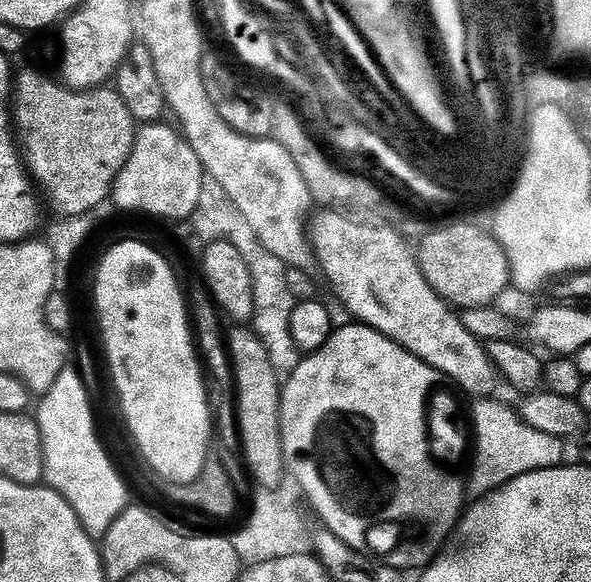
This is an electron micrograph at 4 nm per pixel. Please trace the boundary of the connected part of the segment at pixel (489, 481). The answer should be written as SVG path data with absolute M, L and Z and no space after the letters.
M480 399L472 406L476 457L474 453L467 492L467 496L472 499L483 499L527 473L555 469L565 464L566 445L563 440L535 430L530 423L523 420L515 408L512 410L510 406L496 400Z

